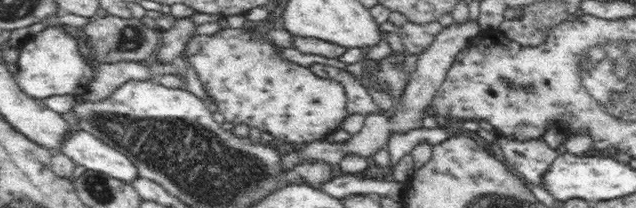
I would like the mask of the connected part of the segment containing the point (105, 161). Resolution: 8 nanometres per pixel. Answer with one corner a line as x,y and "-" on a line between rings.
80,128
71,129
62,140
61,153
86,169
104,173
127,184
133,184
138,177
138,169
129,158

